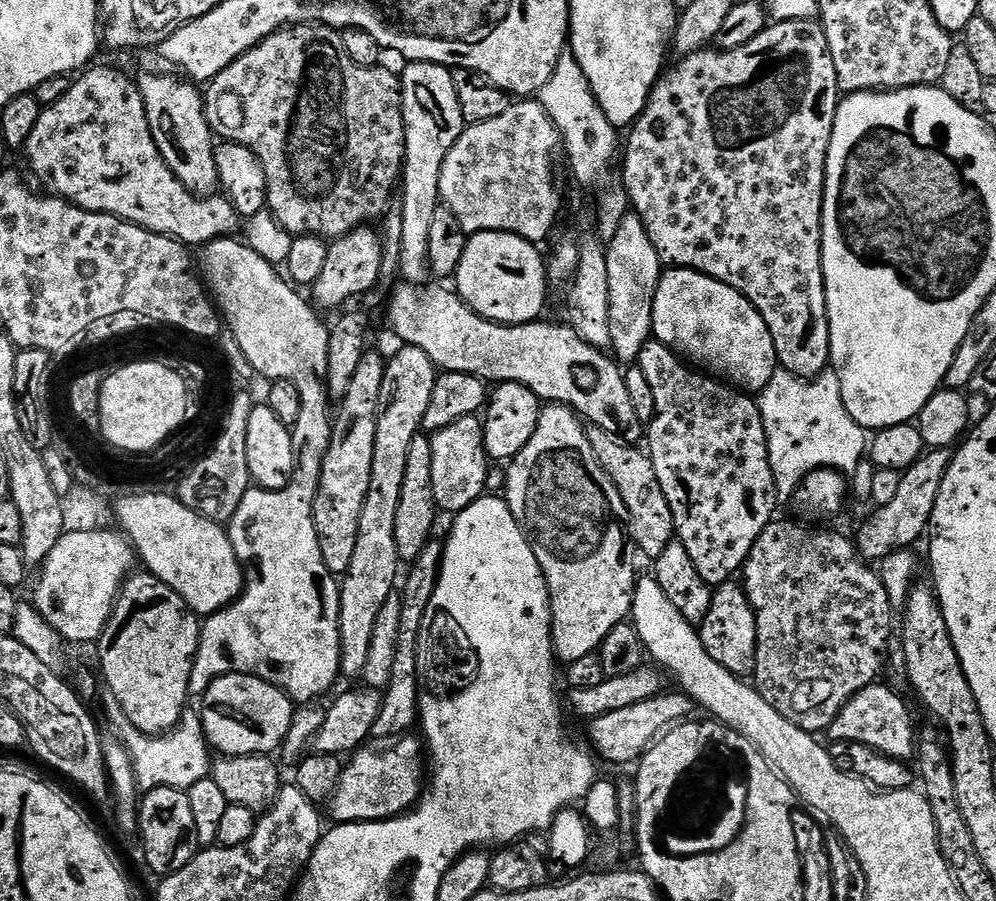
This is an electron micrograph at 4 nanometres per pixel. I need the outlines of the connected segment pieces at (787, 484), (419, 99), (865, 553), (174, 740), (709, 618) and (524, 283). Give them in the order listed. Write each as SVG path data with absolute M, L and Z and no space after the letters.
M778 370L768 385L758 393L758 403L762 426L766 430L770 466L776 479L776 494L781 501L791 501L796 488L808 477L809 472L816 472L819 468L851 470L858 466L860 460L865 459L866 429L850 418L850 410L846 410L846 402L842 402L842 386L836 372L825 370L812 380L804 380L800 376Z
M415 62L407 67L398 84L404 107L404 197L400 196L398 200L402 208L400 276L409 284L424 284L430 276L427 252L430 224L434 221L436 208L442 204L438 190L442 162L446 162L446 154L450 154L454 142L458 142L464 133L466 121L460 109L451 69L443 64Z
M934 448L925 451L924 455L907 469L900 477L898 495L894 502L886 502L886 506L876 508L873 516L860 528L860 537L855 537L857 552L869 562L880 562L896 549L908 550L912 543L925 531L929 531L932 523L934 502L938 502L938 490L942 486L942 478L952 461L952 448Z
M109 699L107 703L108 720L120 731L119 739L132 759L137 789L145 793L158 787L187 790L194 786L194 782L209 779L214 760L213 757L208 757L210 745L208 739L204 737L204 727L195 711L185 711L182 723L171 732L165 732L163 736L151 736L138 730L128 721L116 700Z
M739 583L715 585L710 610L706 610L706 618L698 625L698 631L706 654L710 654L710 658L714 658L718 666L726 666L730 674L741 678L751 677L755 673L758 654L756 615L750 606L748 595Z
M473 232L467 237L467 244L465 252L461 256L460 265L456 268L454 275L454 288L459 292L461 300L464 301L468 307L473 308L479 316L487 320L495 320L498 324L530 324L541 319L540 311L544 308L544 299L548 296L548 288L550 289L550 281L546 271L546 260L542 255L540 257L541 249L537 245L532 244L526 238L522 238L518 234L510 234L509 232Z

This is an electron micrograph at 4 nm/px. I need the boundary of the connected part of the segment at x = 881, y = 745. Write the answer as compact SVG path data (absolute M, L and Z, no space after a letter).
M881 682L867 684L860 692L855 692L849 700L843 704L840 711L836 713L836 721L826 730L827 735L832 735L836 740L851 742L854 744L868 744L875 752L881 752L884 756L890 756L894 760L908 762L908 759L917 755L918 737L916 728L912 725L912 712L908 704L892 688L887 688Z

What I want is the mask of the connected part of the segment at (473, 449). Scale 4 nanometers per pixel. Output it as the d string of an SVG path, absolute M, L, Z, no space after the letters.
M479 415L458 418L458 422L450 422L442 430L431 433L430 446L430 486L433 488L433 502L441 513L455 514L466 510L466 506L474 503L479 496L485 495L488 484L488 467L490 461L484 450L484 425Z

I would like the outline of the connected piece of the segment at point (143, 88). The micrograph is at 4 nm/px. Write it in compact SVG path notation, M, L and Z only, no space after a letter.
M148 72L137 75L136 81L143 96L152 137L171 172L196 195L205 198L215 195L219 187L216 144L214 139L212 140L212 130L204 110L206 100L203 93L198 92L199 87L186 80L181 83L174 76Z

